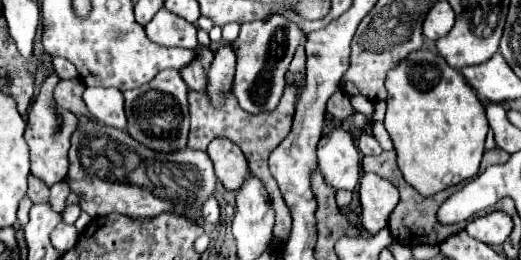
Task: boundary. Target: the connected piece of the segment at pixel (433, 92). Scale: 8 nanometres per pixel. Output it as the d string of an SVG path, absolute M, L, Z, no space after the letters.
M420 48L408 54L404 60L400 60L398 66L394 66L386 74L386 92L388 92L386 98L388 108L384 126L394 142L398 164L408 184L412 184L420 194L432 196L448 186L454 186L466 178L476 176L484 154L484 140L490 126L486 120L484 104L478 100L478 94L466 82L460 70L450 68L436 50Z

